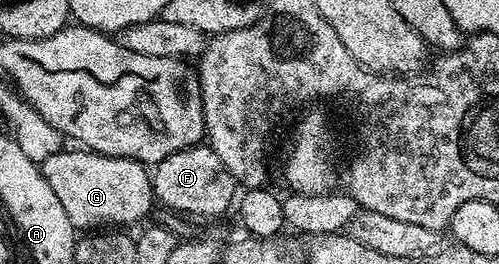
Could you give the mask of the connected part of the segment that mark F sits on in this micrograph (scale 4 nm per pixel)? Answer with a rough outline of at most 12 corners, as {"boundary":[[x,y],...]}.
{"boundary":[[206,143],[152,169],[159,206],[218,217],[236,201],[234,176]]}

